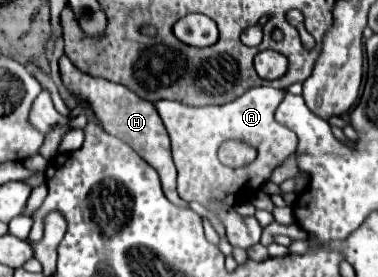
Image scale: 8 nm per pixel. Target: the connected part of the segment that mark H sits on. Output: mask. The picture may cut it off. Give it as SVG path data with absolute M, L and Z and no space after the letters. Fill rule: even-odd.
M63 54L59 58L59 70L61 70L61 80L65 84L65 88L77 96L79 100L87 102L87 106L93 110L99 126L123 140L125 144L129 144L147 164L151 164L159 178L161 178L161 186L163 186L163 194L167 196L169 202L173 202L175 206L181 206L181 208L189 208L185 200L179 198L177 190L175 190L175 182L177 182L177 170L175 170L175 164L173 164L173 158L171 158L171 146L169 146L169 136L167 136L167 130L155 110L155 106L143 98L139 98L135 92L131 92L129 88L121 86L121 84L115 84L115 82L109 82L109 80L103 80L103 78L93 78L89 74L83 74L81 70L77 70L71 60Z

